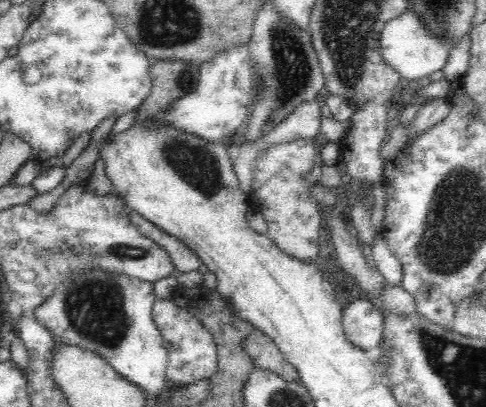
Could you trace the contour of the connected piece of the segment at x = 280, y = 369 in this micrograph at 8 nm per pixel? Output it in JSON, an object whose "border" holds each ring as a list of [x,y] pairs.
{"border":[[[254,332],[243,343],[251,352],[251,356],[255,358],[255,367],[267,368],[267,370],[281,375],[285,380],[300,380],[298,369],[291,365],[289,360],[285,360],[285,356],[277,347],[277,342],[269,334],[260,335],[258,332]]]}

